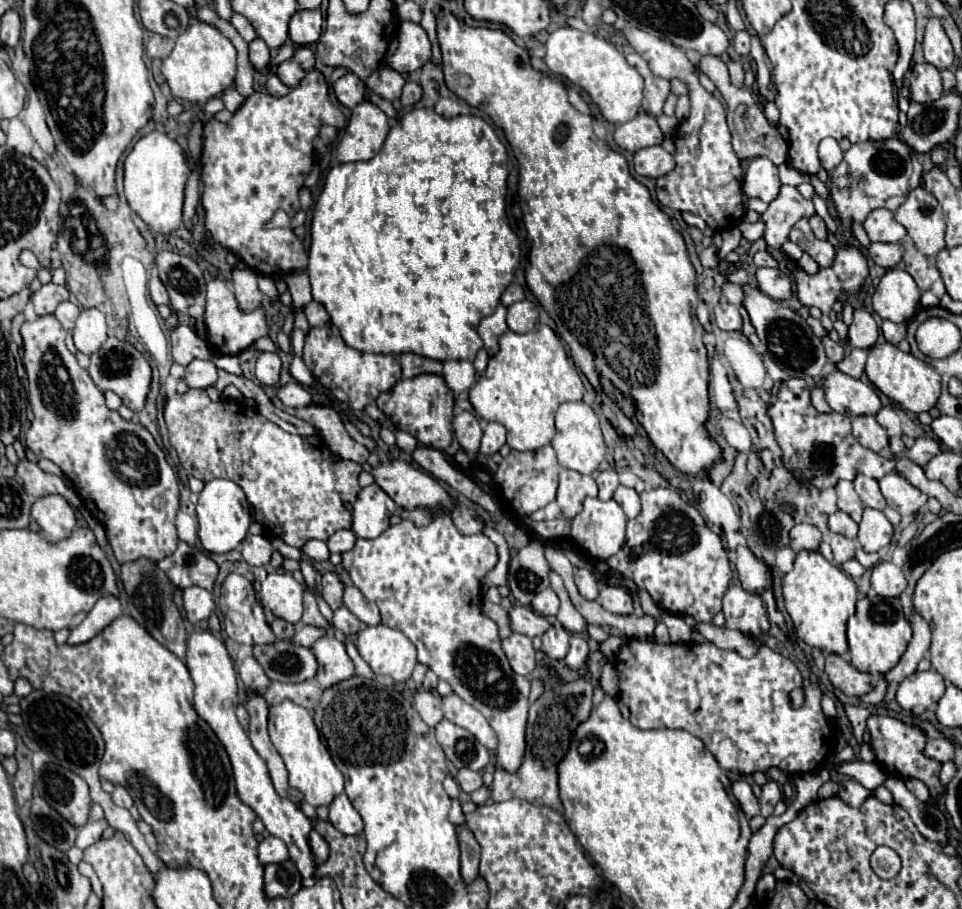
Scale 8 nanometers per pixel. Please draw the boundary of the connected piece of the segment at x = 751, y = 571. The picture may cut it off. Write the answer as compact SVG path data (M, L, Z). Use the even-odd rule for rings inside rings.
M739 560L737 562L737 570L739 570L739 580L743 584L743 588L747 592L757 592L763 594L765 592L765 584L767 584L767 566L753 560Z

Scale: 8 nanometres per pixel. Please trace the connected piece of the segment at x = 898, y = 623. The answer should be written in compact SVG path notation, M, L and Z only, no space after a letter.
M861 598L857 602L857 612L847 622L847 640L851 652L851 664L859 672L869 674L885 674L889 672L899 658L903 656L909 640L911 626L901 612L901 604L897 598Z

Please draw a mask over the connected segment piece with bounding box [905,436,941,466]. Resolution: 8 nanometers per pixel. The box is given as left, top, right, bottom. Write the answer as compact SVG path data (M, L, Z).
M925 436L925 438L917 438L915 444L913 444L913 448L909 448L905 454L907 454L913 462L917 462L919 466L925 466L925 464L927 464L935 454L939 454L939 452L941 452L939 442Z

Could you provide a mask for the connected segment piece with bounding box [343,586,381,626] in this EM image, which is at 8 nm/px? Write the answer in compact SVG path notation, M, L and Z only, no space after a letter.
M347 586L347 588L345 588L343 602L345 602L345 606L347 606L363 624L367 624L367 626L377 626L377 624L381 622L377 604L369 602L355 586Z

